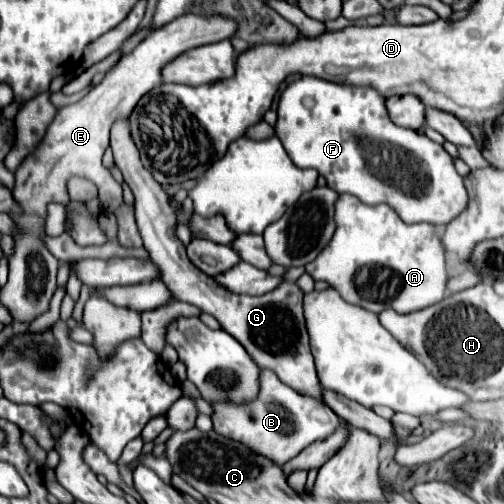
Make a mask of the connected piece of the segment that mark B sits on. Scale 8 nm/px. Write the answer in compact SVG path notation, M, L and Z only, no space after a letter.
M266 368L260 370L260 394L254 400L246 404L232 404L230 400L212 404L214 432L248 446L252 452L258 452L280 466L298 456L308 444L326 440L332 432L336 432L340 422L342 420L336 412L332 412L324 402L296 392Z

